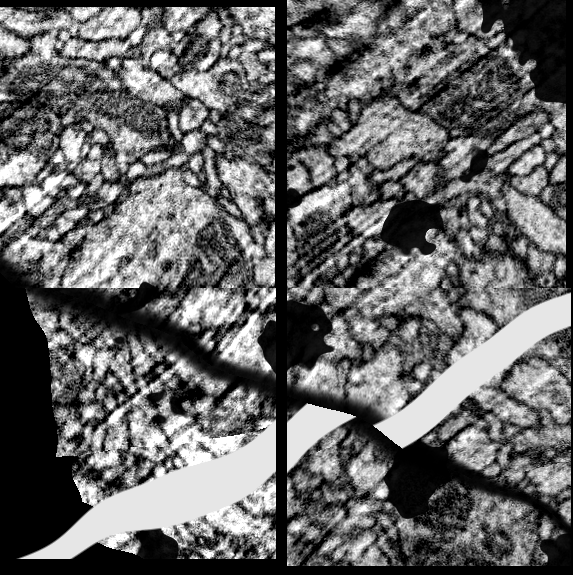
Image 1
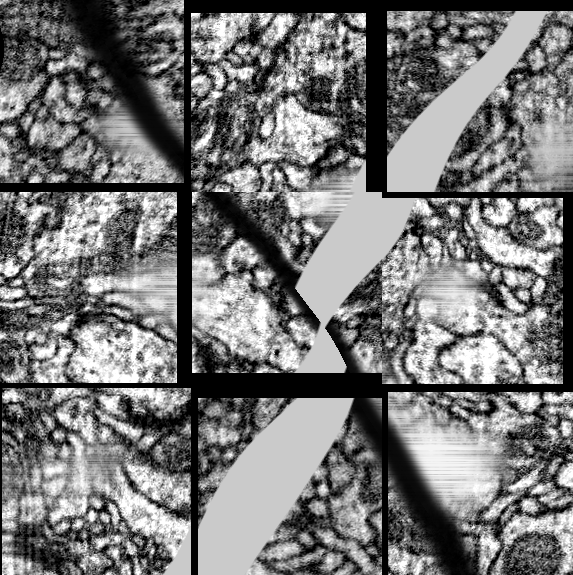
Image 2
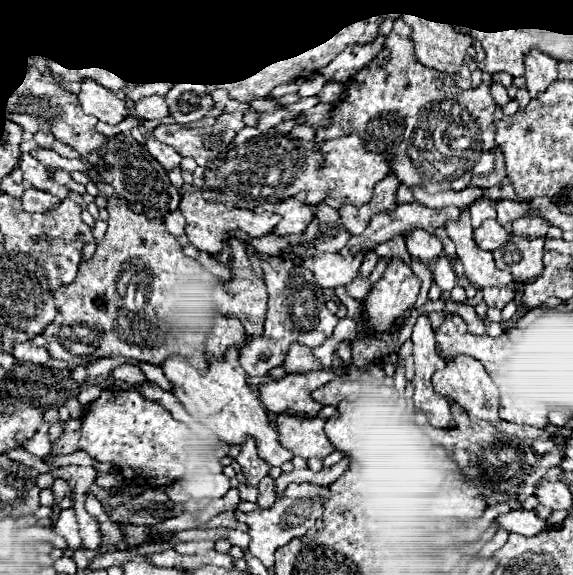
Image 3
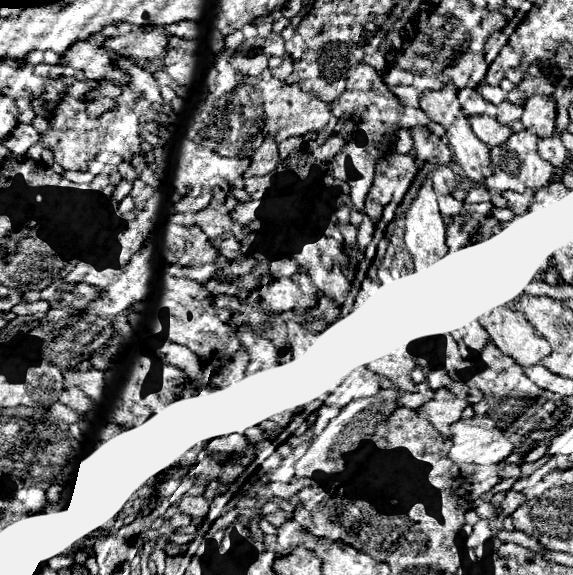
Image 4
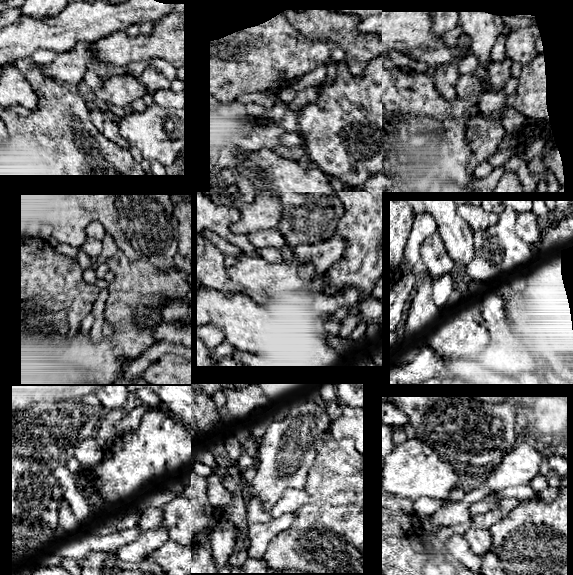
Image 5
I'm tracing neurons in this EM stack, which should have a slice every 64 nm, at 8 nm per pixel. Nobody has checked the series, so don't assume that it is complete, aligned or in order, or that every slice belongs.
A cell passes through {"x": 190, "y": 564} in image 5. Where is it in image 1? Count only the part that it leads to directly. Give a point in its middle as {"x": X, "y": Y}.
{"x": 304, "y": 484}

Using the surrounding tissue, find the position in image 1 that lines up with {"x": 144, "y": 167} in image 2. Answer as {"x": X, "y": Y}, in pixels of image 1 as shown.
{"x": 153, "y": 197}

